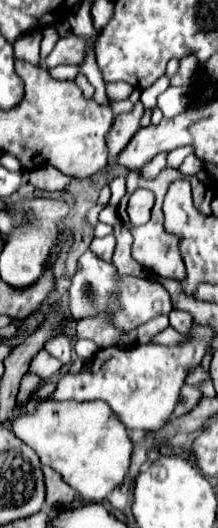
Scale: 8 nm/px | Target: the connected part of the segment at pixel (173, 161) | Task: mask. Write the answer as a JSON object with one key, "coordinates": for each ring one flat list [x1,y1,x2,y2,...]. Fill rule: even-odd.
{"coordinates":[[185,146,185,148,177,148,173,150,169,156,167,156,167,166,171,168,177,168,189,154,193,154,193,148,191,146]]}

